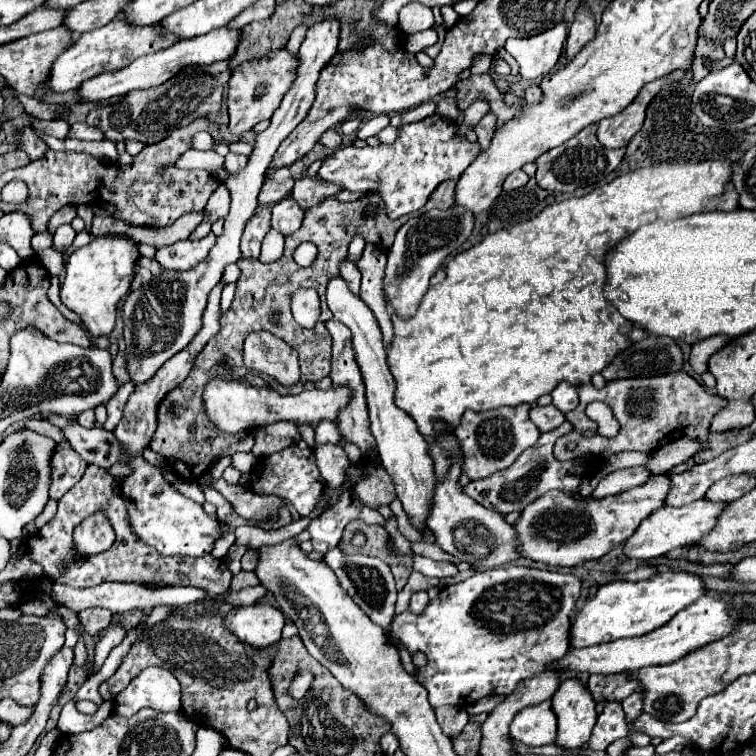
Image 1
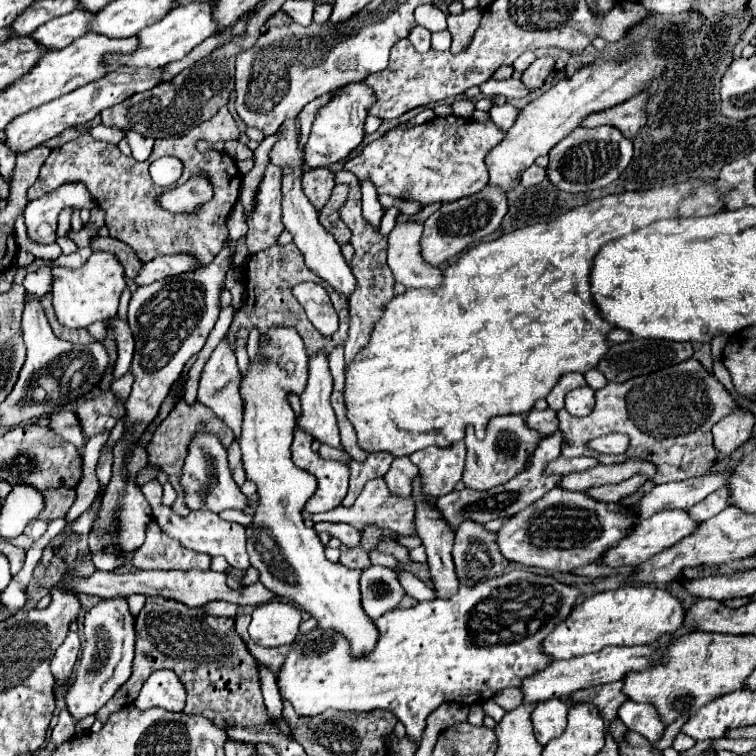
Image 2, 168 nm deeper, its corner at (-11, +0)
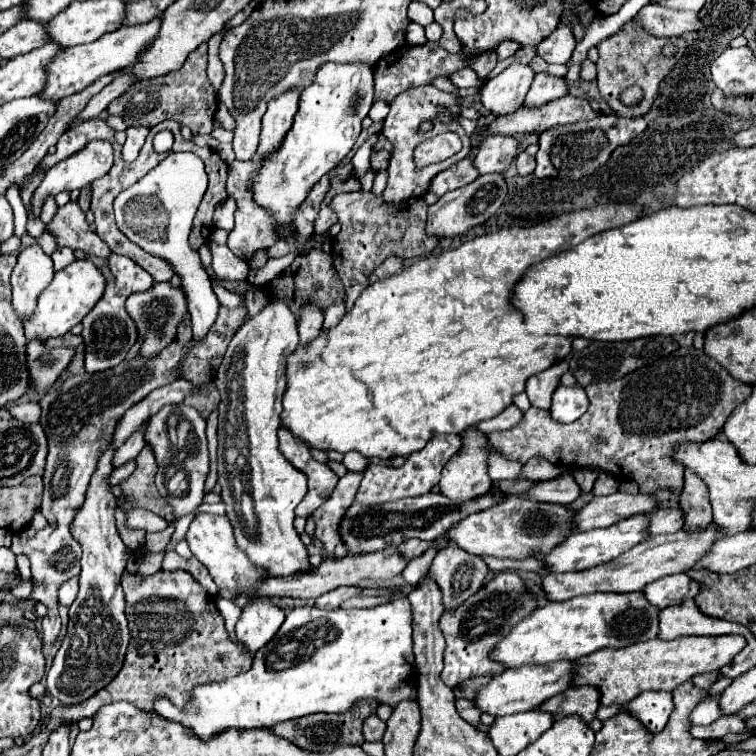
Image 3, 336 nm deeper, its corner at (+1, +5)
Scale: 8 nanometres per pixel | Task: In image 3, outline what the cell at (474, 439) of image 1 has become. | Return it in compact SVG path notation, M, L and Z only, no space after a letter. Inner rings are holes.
M466 431L464 449L454 455L440 477L440 493L454 501L468 501L490 491L490 477L486 471L488 439L480 431Z

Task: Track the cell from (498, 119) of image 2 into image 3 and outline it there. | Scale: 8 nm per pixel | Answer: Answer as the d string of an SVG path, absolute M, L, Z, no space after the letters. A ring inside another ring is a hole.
M536 73L534 77L534 85L530 87L528 95L526 95L526 101L524 101L524 107L540 107L548 101L554 101L554 99L560 99L568 95L568 83L564 77L554 77L554 75L548 75L548 73Z

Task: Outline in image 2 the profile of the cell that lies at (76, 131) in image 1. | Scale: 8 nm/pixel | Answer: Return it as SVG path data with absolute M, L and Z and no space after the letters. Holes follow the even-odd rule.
M132 130L126 131L124 140L128 142L128 146L132 150L132 156L136 160L146 160L150 156L150 152L152 152L152 146L154 146L154 138L146 138L146 136L136 134Z

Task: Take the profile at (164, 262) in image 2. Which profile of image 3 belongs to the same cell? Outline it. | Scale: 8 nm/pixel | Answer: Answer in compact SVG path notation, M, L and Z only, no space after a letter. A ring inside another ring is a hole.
M112 253L108 257L108 265L110 265L110 271L114 275L114 281L106 281L106 291L104 291L102 299L96 303L96 307L82 321L82 325L84 325L82 339L84 339L84 345L86 345L84 367L86 367L88 373L106 371L106 369L116 367L118 363L122 363L126 359L130 347L138 339L138 331L136 331L136 323L128 315L124 303L126 303L128 295L146 291L152 285L152 275L124 255Z

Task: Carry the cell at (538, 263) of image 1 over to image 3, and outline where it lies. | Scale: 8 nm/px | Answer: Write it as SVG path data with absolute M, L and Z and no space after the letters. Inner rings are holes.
M596 205L592 209L566 213L566 215L554 217L550 221L532 225L532 227L500 229L500 231L476 237L472 241L466 241L458 249L450 249L450 251L444 251L440 255L430 255L430 257L418 259L418 261L410 263L408 267L404 267L400 273L368 285L362 291L362 295L356 299L354 307L350 311L346 311L346 315L338 321L338 325L334 325L330 329L322 329L320 335L316 339L312 339L312 343L308 343L304 347L300 345L296 351L292 351L288 355L288 361L286 361L288 385L286 385L286 393L284 393L284 401L282 401L282 427L288 429L292 435L296 435L296 439L306 443L310 449L340 451L340 453L358 451L366 457L392 459L394 455L406 457L412 451L420 451L420 447L424 447L424 443L428 443L428 439L432 439L432 435L464 433L470 425L476 425L484 419L496 417L500 411L504 411L504 407L512 405L514 395L524 391L526 379L530 375L540 373L540 371L548 369L550 365L554 365L556 361L564 359L572 347L572 337L560 337L560 335L536 337L536 335L524 333L522 315L518 311L514 311L510 305L510 295L512 295L512 287L516 285L516 281L526 273L530 263L540 263L540 261L544 261L560 251L566 251L568 247L576 247L578 243L586 241L588 237L592 237L600 231L626 225L638 217L640 217L640 209L632 207L632 205Z

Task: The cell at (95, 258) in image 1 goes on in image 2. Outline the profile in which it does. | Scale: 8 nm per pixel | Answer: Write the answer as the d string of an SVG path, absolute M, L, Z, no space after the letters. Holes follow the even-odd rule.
M92 252L88 262L78 270L66 267L52 268L52 286L54 286L54 310L66 328L86 328L88 324L100 320L106 322L116 316L118 300L126 288L124 266L112 252Z

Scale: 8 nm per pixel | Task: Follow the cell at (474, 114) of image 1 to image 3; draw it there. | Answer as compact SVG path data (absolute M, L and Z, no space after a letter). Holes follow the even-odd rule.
M506 39L506 41L502 41L502 43L496 47L496 53L498 53L500 61L502 61L502 59L514 55L518 49L520 49L520 43L516 43L516 41L512 41L512 39Z

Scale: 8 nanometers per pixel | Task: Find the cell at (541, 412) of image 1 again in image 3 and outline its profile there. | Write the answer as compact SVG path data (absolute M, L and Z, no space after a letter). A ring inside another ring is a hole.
M508 405L500 415L488 419L488 421L480 421L474 429L482 431L482 433L492 433L492 431L504 431L504 429L512 429L518 421L522 419L522 411L516 405Z

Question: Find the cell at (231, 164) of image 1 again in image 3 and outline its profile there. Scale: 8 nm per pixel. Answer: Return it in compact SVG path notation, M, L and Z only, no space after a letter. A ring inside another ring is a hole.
M202 43L196 51L188 55L180 71L134 83L128 91L124 91L108 105L108 113L122 117L130 127L154 127L166 119L174 119L180 125L190 127L192 133L210 133L214 125L214 113L218 109L218 97L206 77L206 57L208 43Z

